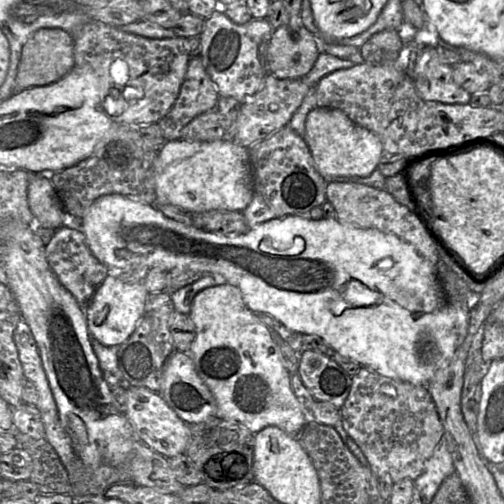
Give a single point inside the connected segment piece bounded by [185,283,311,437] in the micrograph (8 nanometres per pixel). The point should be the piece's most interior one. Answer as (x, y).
(233, 352)

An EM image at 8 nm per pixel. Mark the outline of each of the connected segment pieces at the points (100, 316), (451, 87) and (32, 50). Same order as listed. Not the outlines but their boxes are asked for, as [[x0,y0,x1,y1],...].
[[85,273,149,346],[413,46,471,104],[14,28,75,93]]

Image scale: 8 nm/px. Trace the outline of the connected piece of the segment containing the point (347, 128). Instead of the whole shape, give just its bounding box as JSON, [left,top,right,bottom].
[304,107,384,177]

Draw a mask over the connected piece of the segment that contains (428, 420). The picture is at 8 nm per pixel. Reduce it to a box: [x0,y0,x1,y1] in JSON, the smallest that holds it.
[340,367,444,483]

